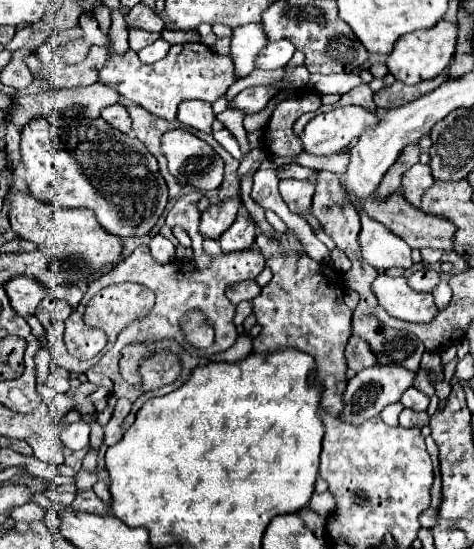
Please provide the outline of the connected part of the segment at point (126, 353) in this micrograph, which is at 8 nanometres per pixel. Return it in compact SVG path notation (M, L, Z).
M144 344L128 345L122 350L121 358L119 361L120 373L123 379L130 384L134 384L136 379L141 379L140 375L135 375L133 372L138 372L135 364L139 364L139 361L146 356L151 355L155 350L149 350L149 346Z

